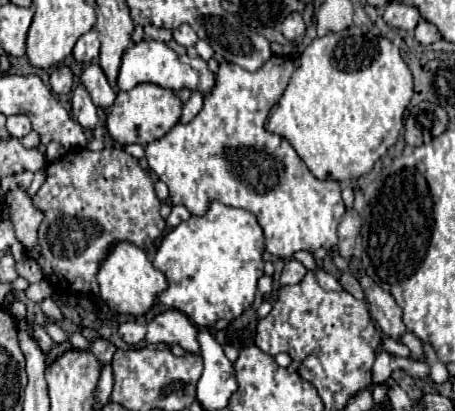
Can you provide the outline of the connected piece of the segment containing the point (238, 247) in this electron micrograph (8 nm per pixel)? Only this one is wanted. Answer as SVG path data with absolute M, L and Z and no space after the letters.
M214 200L210 202L204 216L192 216L180 226L168 230L168 234L162 238L162 244L158 246L154 258L154 268L166 276L168 288L158 296L158 300L168 308L186 314L198 328L212 328L222 318L234 320L254 304L256 282L264 274L262 254L264 254L264 234L254 214L250 214L248 210L224 206L218 200Z

